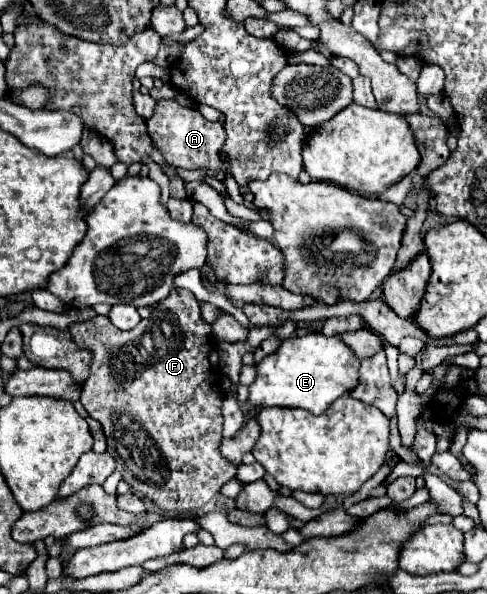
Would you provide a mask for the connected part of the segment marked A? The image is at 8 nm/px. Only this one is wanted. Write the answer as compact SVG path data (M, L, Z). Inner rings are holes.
M160 100L156 104L152 118L146 120L146 126L148 126L150 138L154 138L158 150L162 152L164 160L170 166L180 166L180 168L188 168L188 170L202 168L208 172L208 176L214 176L216 170L222 170L226 176L230 174L222 166L220 156L218 156L218 152L226 140L224 126L220 122L208 122L200 112L184 108L176 100Z

